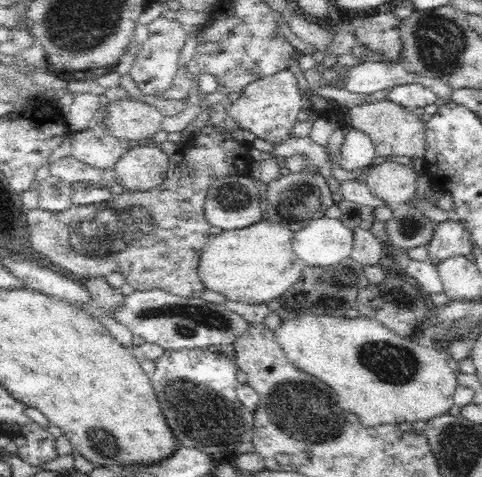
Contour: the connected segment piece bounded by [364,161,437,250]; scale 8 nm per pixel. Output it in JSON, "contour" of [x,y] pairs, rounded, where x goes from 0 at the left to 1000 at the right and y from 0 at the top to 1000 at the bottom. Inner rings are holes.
{"contour":[[[797,340],[763,356],[755,371],[755,382],[768,400],[790,419],[799,421],[799,432],[813,440],[811,459],[799,465],[805,499],[826,522],[863,520],[878,512],[888,512],[898,497],[907,470],[898,468],[873,442],[861,436],[863,428],[863,384],[871,365],[826,340]]]}

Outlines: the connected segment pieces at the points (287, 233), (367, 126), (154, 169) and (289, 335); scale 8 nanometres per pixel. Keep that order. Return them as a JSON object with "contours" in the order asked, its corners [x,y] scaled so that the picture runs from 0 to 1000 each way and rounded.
{"contours":[[[[552,455],[510,478],[436,491],[417,528],[413,583],[432,608],[465,618],[469,629],[554,637],[614,593],[635,558],[610,528],[610,491],[602,478]]],[[[797,208],[790,212],[768,212],[720,231],[722,254],[730,258],[730,266],[763,281],[778,308],[778,323],[784,329],[846,329],[851,333],[884,327],[884,268],[882,260],[871,252],[871,243],[855,237],[853,229],[836,224]]],[[[315,302],[274,306],[239,348],[239,379],[261,400],[307,403],[344,371],[351,327]]],[[[629,658],[622,667],[606,667],[600,671],[583,671],[581,683],[566,692],[571,696],[571,709],[581,723],[581,730],[591,738],[595,753],[622,776],[660,790],[660,795],[672,799],[676,807],[693,816],[695,836],[701,851],[710,855],[710,862],[718,870],[734,868],[743,872],[747,885],[755,893],[780,893],[780,889],[817,889],[828,891],[834,885],[863,885],[867,881],[886,883],[902,872],[925,868],[934,862],[938,851],[942,851],[940,830],[944,813],[950,807],[944,790],[942,778],[929,767],[925,757],[925,744],[913,734],[905,723],[871,721],[857,711],[842,709],[836,704],[826,704],[820,696],[813,696],[807,688],[793,683],[790,675],[776,671],[772,667],[755,665],[705,665],[705,662],[685,662],[685,660],[654,660],[654,658]]]]}

